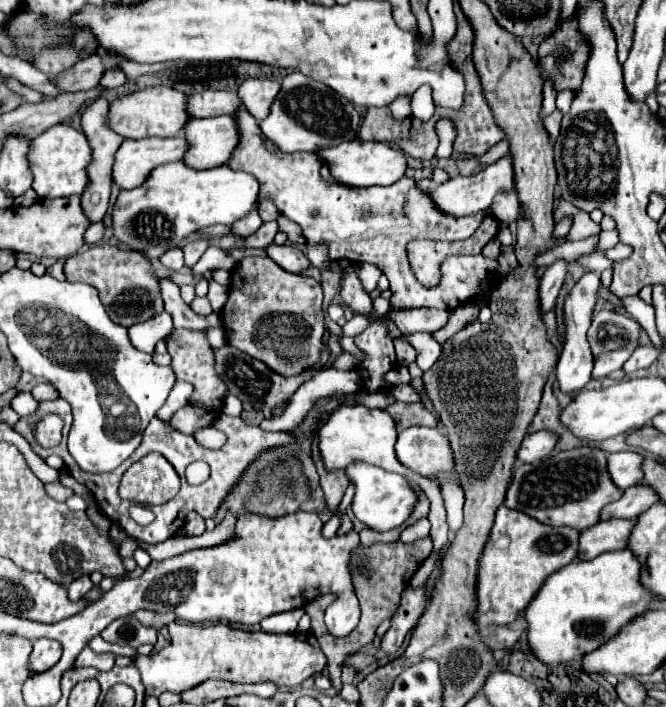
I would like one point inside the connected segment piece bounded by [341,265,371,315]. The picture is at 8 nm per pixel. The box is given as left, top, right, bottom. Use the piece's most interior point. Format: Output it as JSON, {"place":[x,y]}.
{"place":[353,295]}

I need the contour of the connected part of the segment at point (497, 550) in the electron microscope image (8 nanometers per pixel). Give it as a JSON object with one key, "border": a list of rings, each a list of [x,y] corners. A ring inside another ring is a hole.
{"border":[[[501,505],[497,509],[497,519],[477,569],[477,609],[473,611],[477,629],[481,631],[489,625],[513,623],[517,615],[527,607],[529,599],[533,599],[545,577],[575,561],[577,535],[579,533],[571,527],[545,527],[521,511],[513,511]]]}

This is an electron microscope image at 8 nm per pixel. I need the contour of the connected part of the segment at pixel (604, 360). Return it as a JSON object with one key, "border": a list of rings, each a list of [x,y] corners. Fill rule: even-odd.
{"border":[[[603,309],[593,317],[587,331],[587,341],[595,359],[593,379],[605,379],[609,373],[623,369],[623,363],[633,353],[639,341],[639,323],[625,311]]]}

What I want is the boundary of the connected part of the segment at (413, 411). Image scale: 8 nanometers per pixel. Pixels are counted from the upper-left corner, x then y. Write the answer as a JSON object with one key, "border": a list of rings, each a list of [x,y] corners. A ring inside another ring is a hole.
{"border":[[[395,401],[393,405],[385,407],[385,411],[395,419],[395,425],[397,425],[397,431],[403,431],[411,425],[425,425],[425,427],[437,427],[437,421],[435,417],[423,407],[423,403],[401,403],[401,401]]]}

